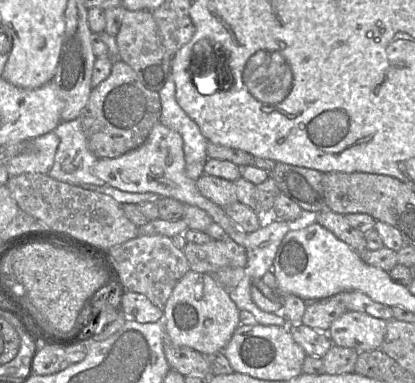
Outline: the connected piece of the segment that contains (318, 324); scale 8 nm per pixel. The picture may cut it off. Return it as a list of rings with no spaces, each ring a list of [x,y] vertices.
[[[333,296],[306,303],[302,323],[317,331],[328,331],[333,321],[347,311]]]

